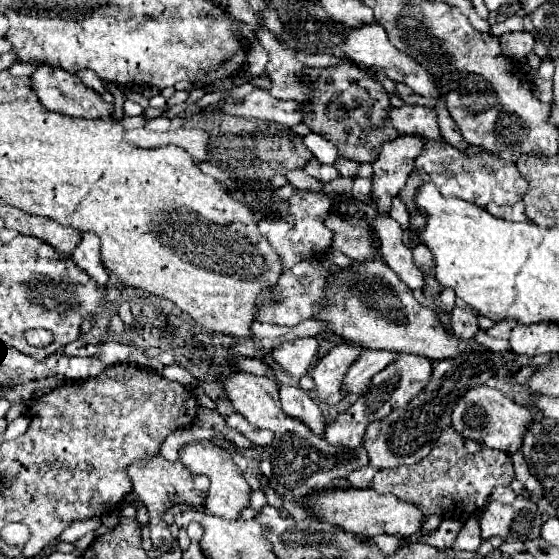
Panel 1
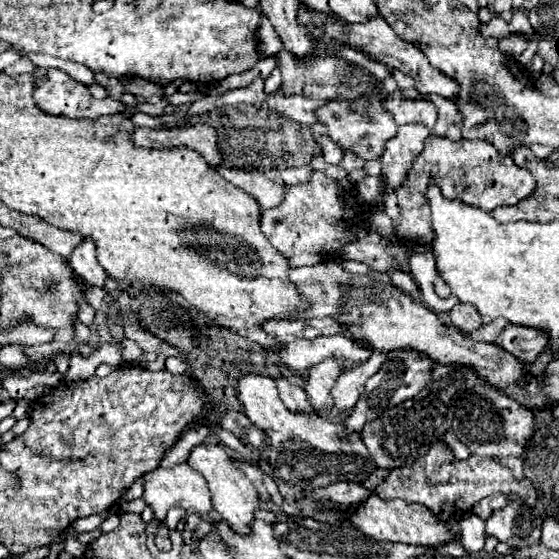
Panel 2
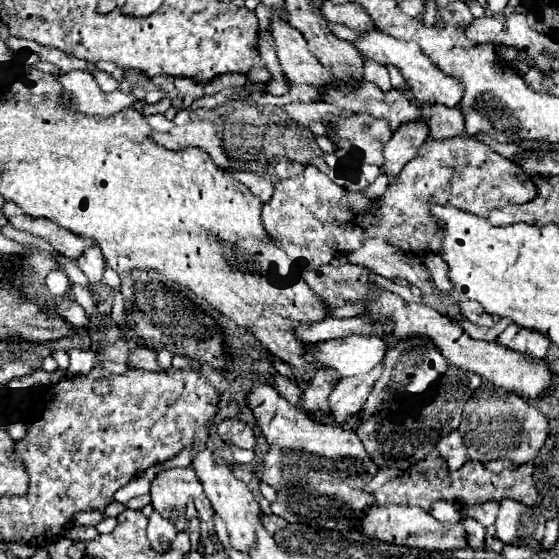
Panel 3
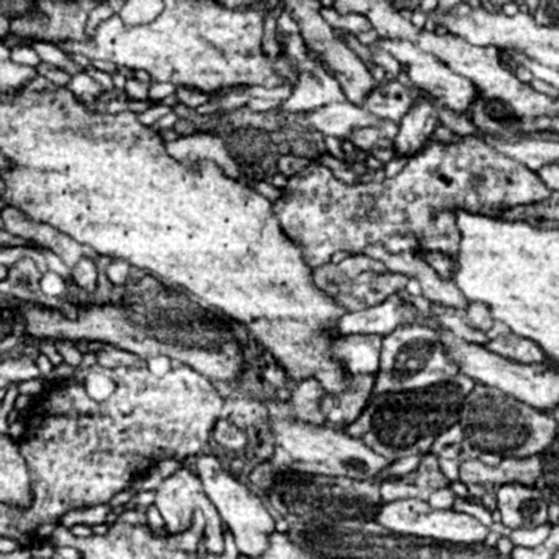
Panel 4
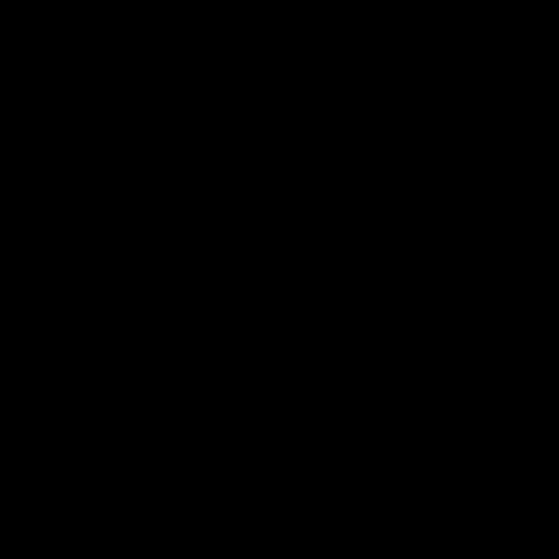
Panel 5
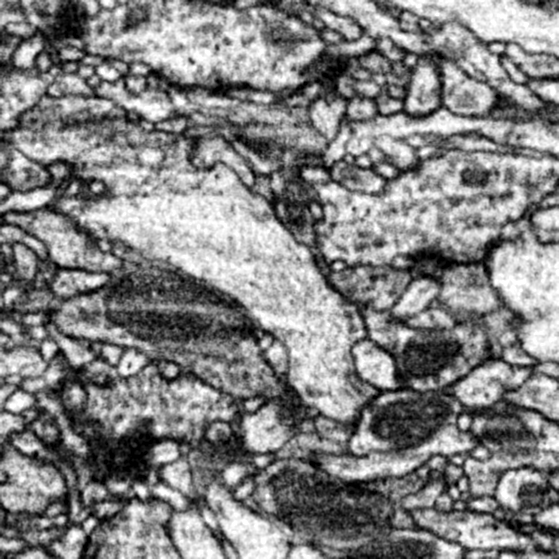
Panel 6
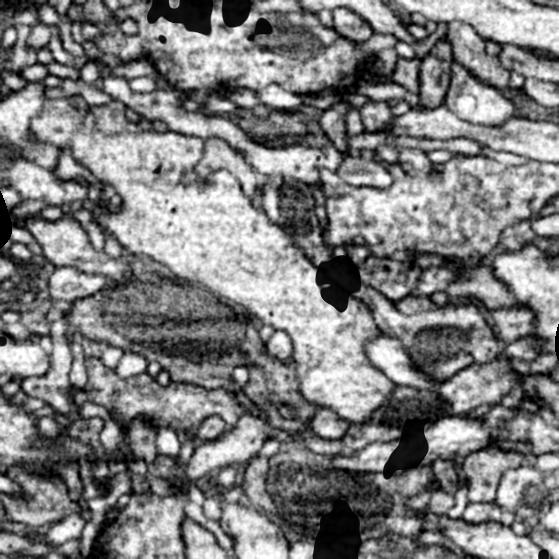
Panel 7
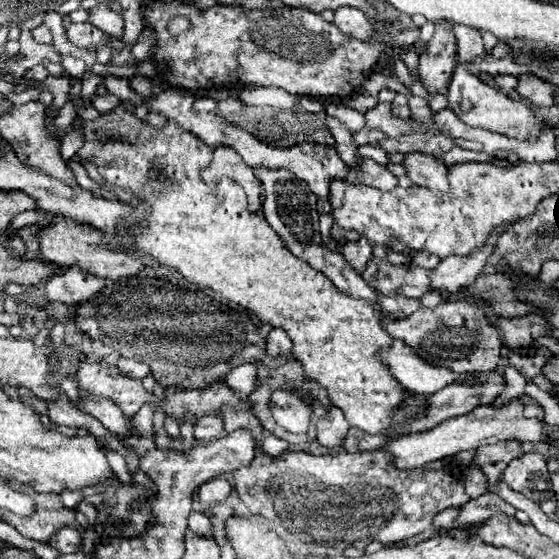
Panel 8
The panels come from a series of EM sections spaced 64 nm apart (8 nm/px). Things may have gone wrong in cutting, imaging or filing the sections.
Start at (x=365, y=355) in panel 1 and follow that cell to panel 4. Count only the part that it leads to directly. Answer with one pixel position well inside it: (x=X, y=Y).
(x=342, y=409)

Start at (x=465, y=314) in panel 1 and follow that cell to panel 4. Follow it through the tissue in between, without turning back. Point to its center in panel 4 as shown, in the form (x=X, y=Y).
(x=478, y=316)

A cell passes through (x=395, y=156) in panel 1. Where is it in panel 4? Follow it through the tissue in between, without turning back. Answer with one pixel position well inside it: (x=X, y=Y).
(x=416, y=128)

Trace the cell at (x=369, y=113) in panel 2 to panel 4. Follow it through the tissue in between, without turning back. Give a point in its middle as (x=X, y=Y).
(x=378, y=140)

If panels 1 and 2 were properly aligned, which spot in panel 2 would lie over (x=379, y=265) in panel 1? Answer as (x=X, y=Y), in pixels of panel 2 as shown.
(x=377, y=269)

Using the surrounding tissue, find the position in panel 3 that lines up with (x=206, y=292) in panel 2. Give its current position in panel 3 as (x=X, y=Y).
(x=210, y=292)

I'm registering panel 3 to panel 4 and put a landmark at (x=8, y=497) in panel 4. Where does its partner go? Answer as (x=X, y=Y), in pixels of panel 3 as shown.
(x=13, y=494)

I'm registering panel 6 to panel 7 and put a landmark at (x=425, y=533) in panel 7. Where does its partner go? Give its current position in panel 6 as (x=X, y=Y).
(x=430, y=533)

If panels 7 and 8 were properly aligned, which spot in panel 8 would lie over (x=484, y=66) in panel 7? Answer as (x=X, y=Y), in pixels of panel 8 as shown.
(x=482, y=67)

